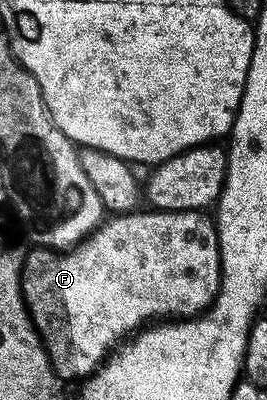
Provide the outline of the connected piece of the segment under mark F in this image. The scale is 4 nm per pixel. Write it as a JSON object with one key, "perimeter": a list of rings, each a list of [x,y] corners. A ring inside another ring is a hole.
{"perimeter":[[[202,210],[123,212],[103,219],[74,248],[55,250],[34,246],[29,249],[30,253],[25,253],[22,298],[50,355],[54,373],[61,380],[78,382],[91,376],[119,344],[151,322],[201,316],[214,303],[222,281],[222,259],[215,221],[205,215]]]}

